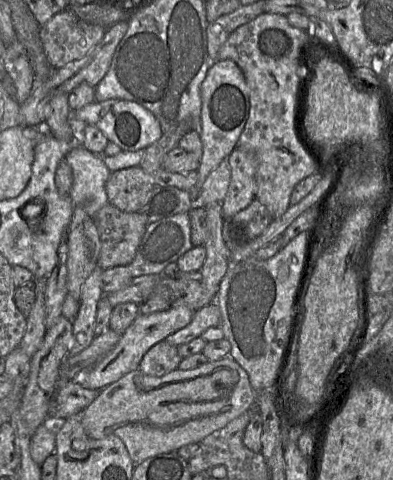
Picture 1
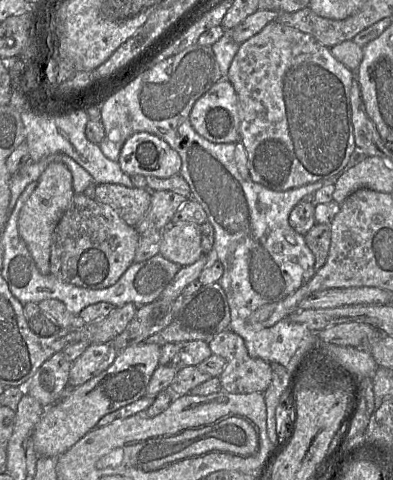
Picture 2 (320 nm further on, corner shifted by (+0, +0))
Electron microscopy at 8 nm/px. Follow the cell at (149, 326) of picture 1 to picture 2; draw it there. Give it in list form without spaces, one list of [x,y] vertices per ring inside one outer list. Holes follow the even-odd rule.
[[[140,343],[120,351],[114,362],[102,373],[73,388],[55,404],[47,408],[32,434],[36,454],[58,458],[69,450],[85,434],[96,428],[99,420],[146,394],[155,369],[160,365],[161,346],[156,343]]]

